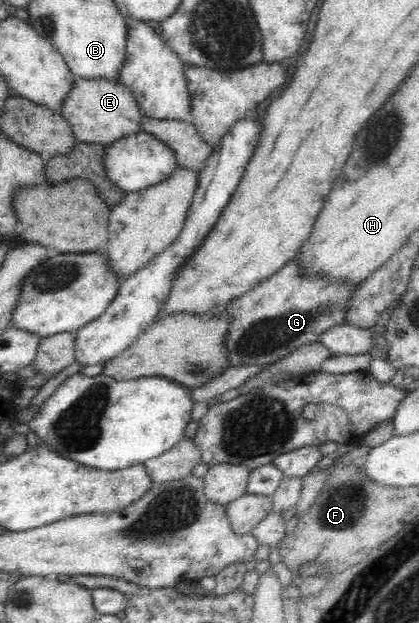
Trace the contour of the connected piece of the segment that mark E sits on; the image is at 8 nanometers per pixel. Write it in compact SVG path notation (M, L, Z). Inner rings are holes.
M74 77L72 87L61 105L63 118L70 124L76 143L109 146L116 140L141 130L141 113L132 90L116 80Z

